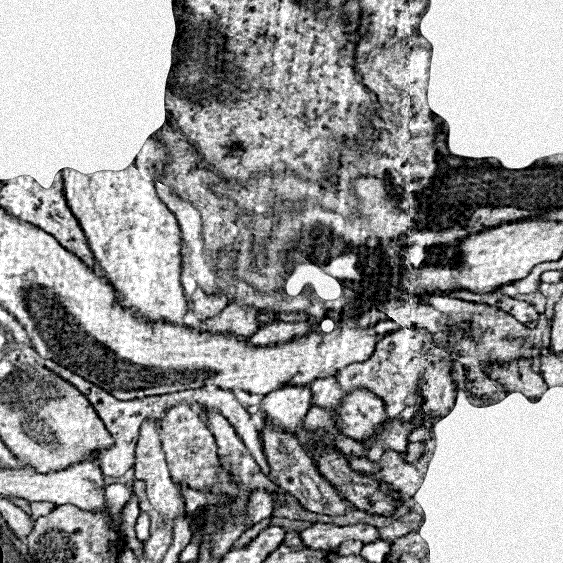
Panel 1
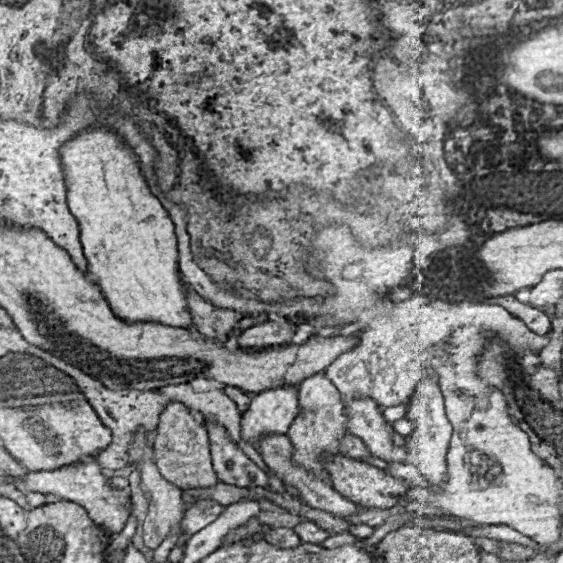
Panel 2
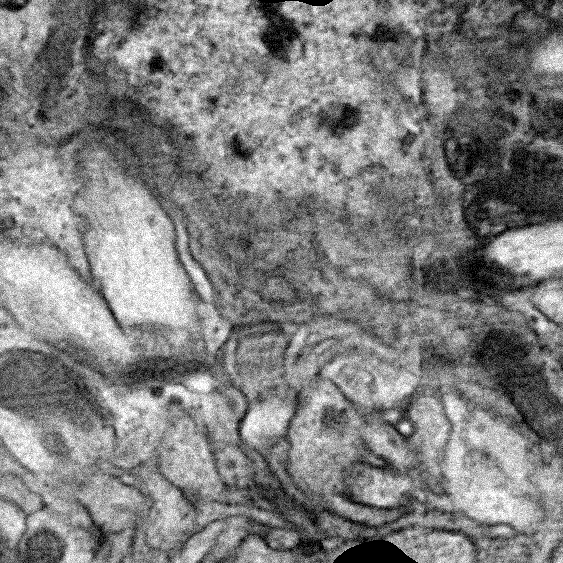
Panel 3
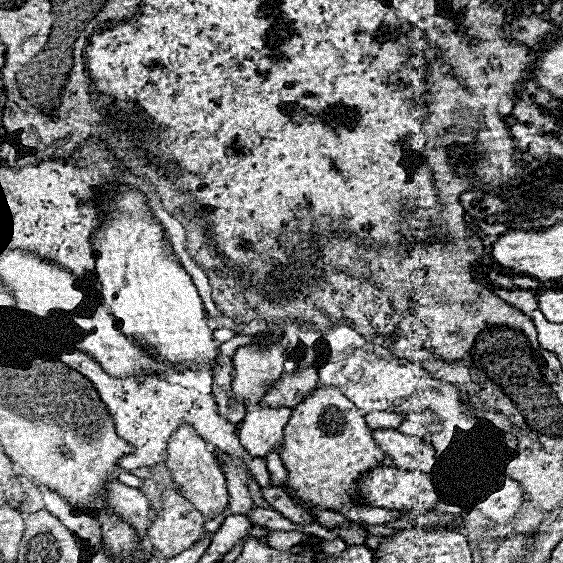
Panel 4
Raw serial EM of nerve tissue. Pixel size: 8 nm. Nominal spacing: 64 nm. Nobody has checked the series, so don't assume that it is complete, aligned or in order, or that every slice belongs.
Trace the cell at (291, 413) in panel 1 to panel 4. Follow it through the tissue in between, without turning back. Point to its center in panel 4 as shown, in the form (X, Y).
(263, 428)

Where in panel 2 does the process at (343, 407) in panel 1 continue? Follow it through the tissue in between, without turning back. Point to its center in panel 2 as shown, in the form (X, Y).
(365, 419)

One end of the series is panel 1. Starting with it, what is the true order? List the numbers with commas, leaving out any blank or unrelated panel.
1, 2, 3, 4

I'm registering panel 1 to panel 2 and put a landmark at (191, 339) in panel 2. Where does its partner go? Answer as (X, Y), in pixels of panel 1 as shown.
(200, 345)

